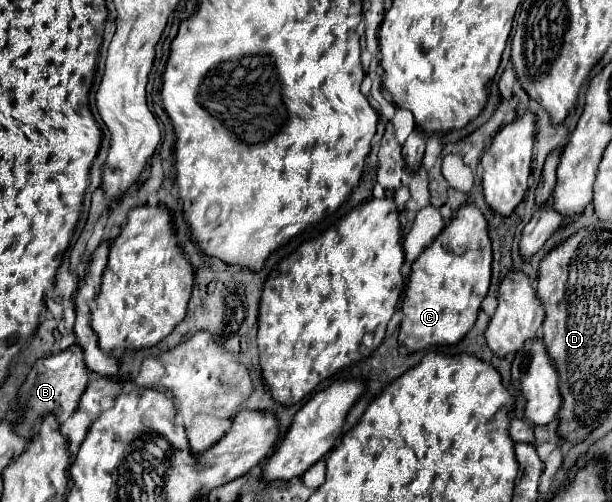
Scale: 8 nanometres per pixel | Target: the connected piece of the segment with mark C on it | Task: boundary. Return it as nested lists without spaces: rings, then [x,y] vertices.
[[[466,204],[412,264],[410,282],[402,302],[404,318],[398,334],[400,354],[412,354],[438,344],[460,342],[474,326],[480,304],[488,294],[492,276],[490,264],[492,246],[486,220],[478,206]]]

